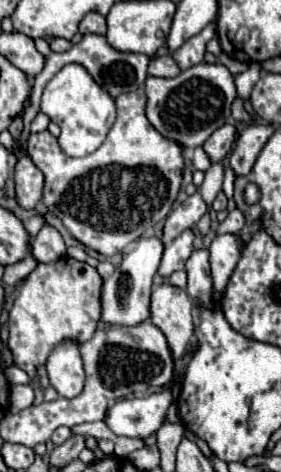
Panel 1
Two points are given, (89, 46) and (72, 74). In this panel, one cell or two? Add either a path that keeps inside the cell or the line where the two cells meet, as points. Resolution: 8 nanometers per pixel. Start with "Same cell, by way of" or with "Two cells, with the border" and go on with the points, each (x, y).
Two cells, with the border (40, 111), (44, 87), (64, 65), (69, 64), (83, 65), (92, 76), (92, 79), (110, 97), (115, 98)

